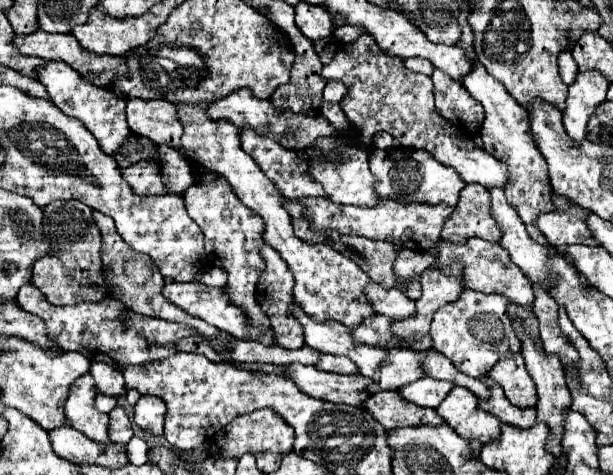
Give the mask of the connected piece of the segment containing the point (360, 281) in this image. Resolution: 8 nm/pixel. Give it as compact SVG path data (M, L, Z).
M206 102L176 104L176 110L178 120L184 126L184 134L180 140L184 154L200 166L226 178L240 202L262 216L266 224L264 242L270 244L284 258L294 274L294 298L298 306L316 322L336 320L348 328L356 328L370 316L376 316L374 306L364 294L364 288L372 282L366 272L362 272L350 258L334 252L330 246L310 246L294 236L290 214L280 204L282 194L278 194L278 188L274 188L274 184L266 178L258 164L242 150L238 136L240 130L228 120L210 120Z

